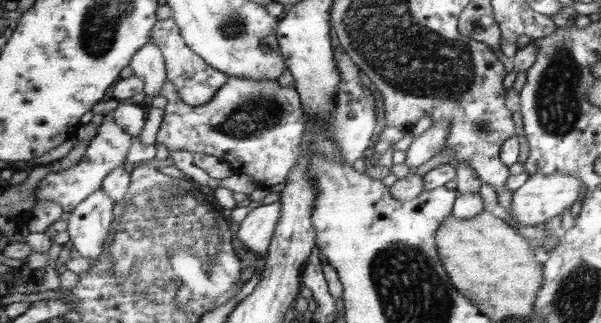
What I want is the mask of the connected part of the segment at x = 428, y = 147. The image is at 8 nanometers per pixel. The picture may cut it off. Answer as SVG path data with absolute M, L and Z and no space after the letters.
M435 120L431 128L423 132L421 136L414 138L406 150L405 164L412 170L416 170L427 160L431 160L435 154L446 148L446 138L449 135L449 120Z

